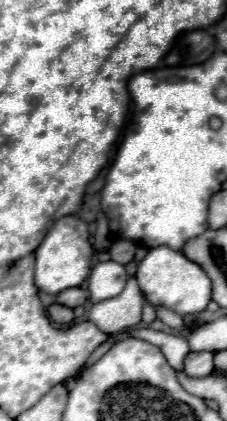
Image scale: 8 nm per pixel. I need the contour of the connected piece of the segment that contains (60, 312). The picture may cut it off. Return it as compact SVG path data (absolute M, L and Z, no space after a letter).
M52 303L48 307L48 315L50 315L52 321L62 323L62 325L68 325L68 323L74 321L74 311L68 309L68 307L64 307L64 305L56 305L56 303Z

